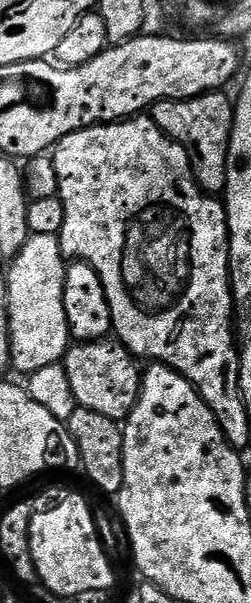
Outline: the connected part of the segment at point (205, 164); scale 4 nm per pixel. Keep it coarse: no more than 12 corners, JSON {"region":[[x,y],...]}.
{"region":[[225,93],[162,99],[160,131],[185,147],[201,190],[227,185],[234,104]]}

